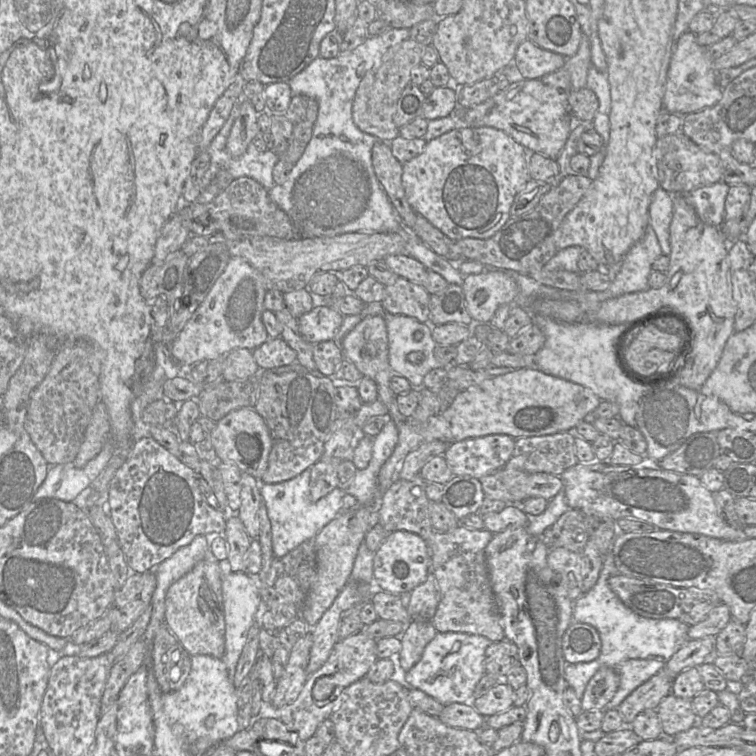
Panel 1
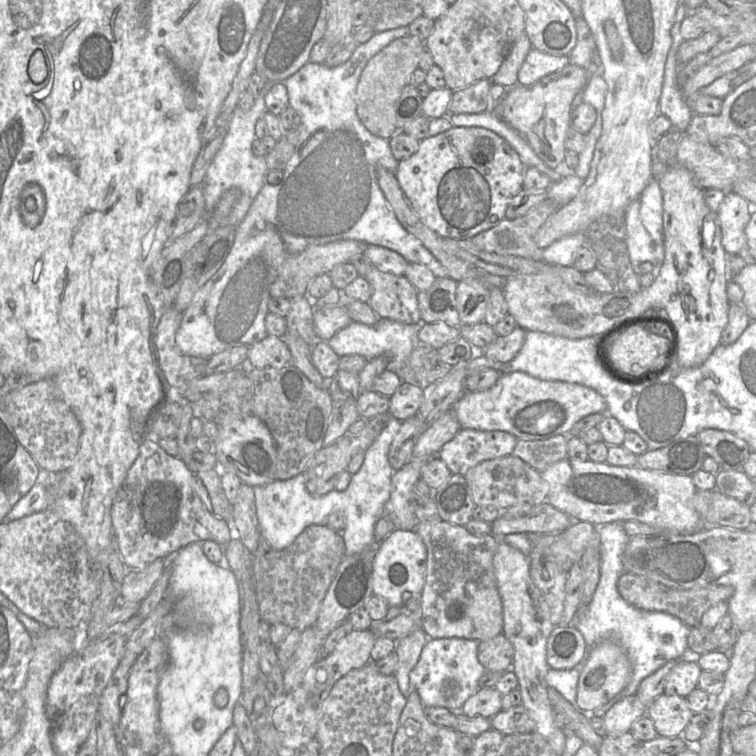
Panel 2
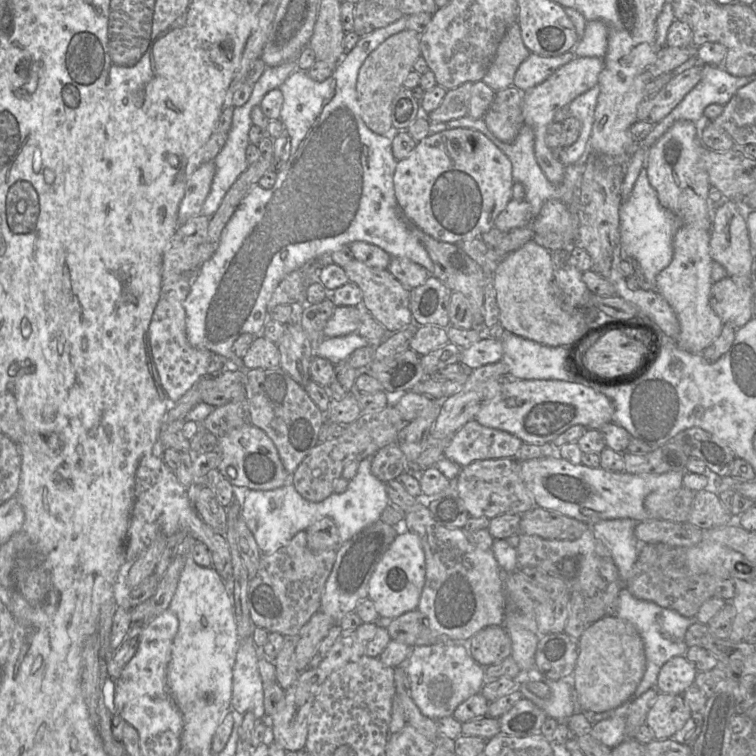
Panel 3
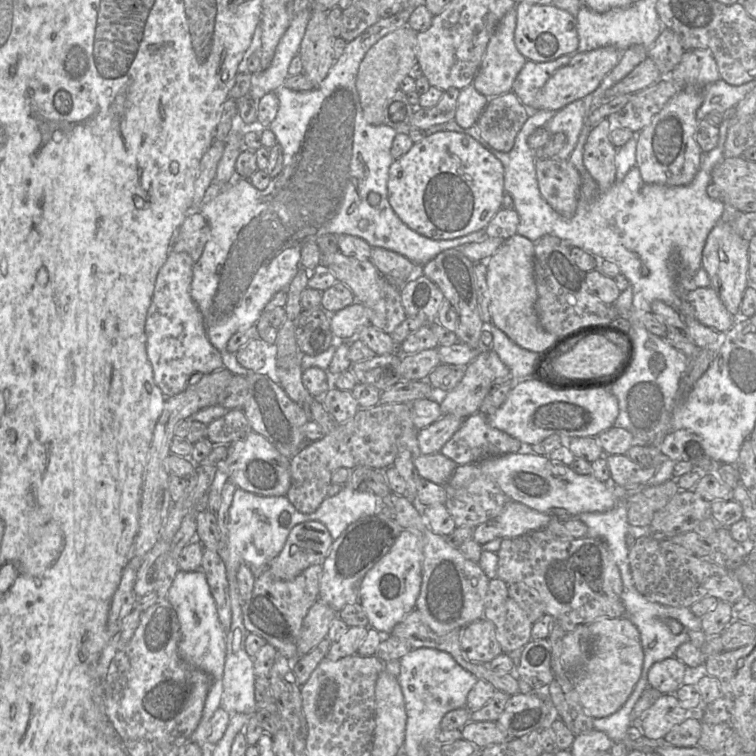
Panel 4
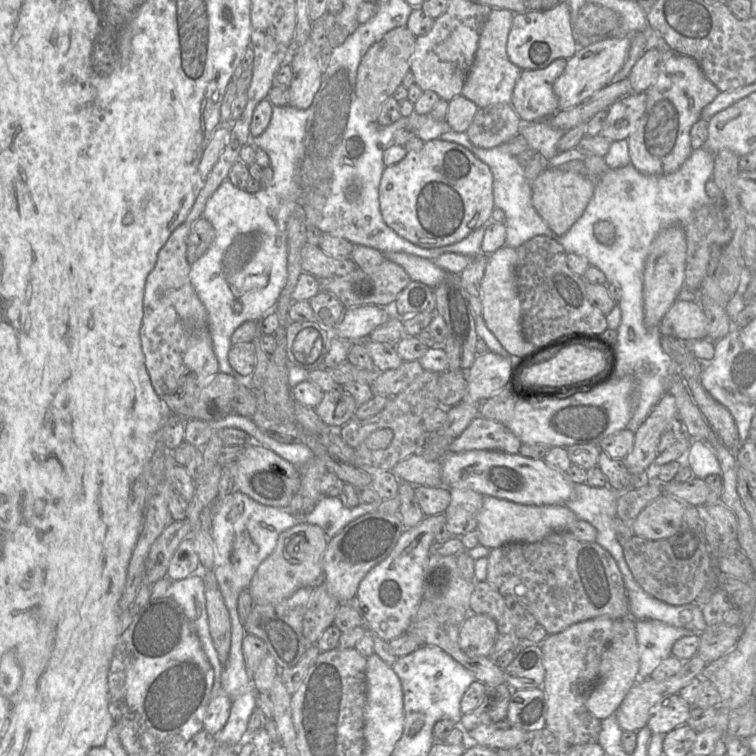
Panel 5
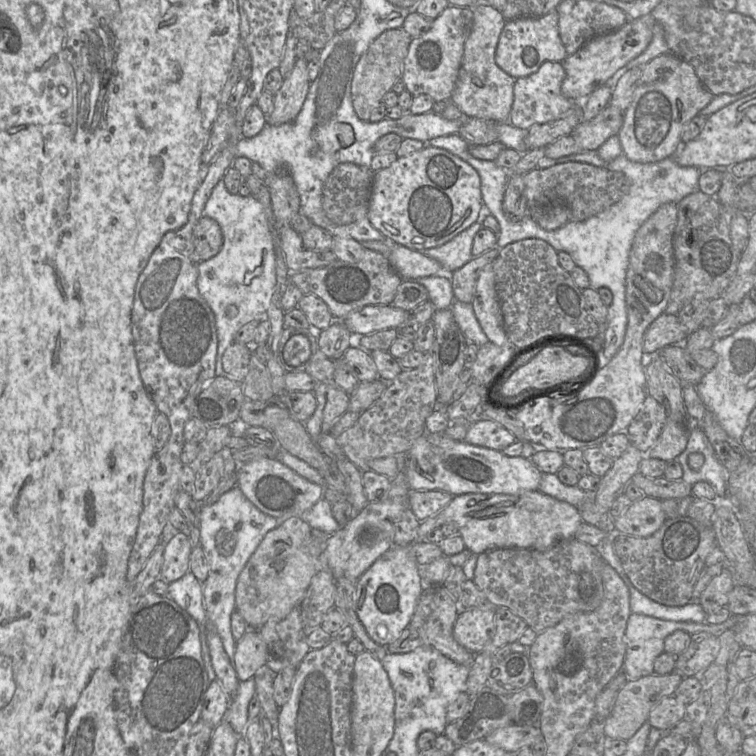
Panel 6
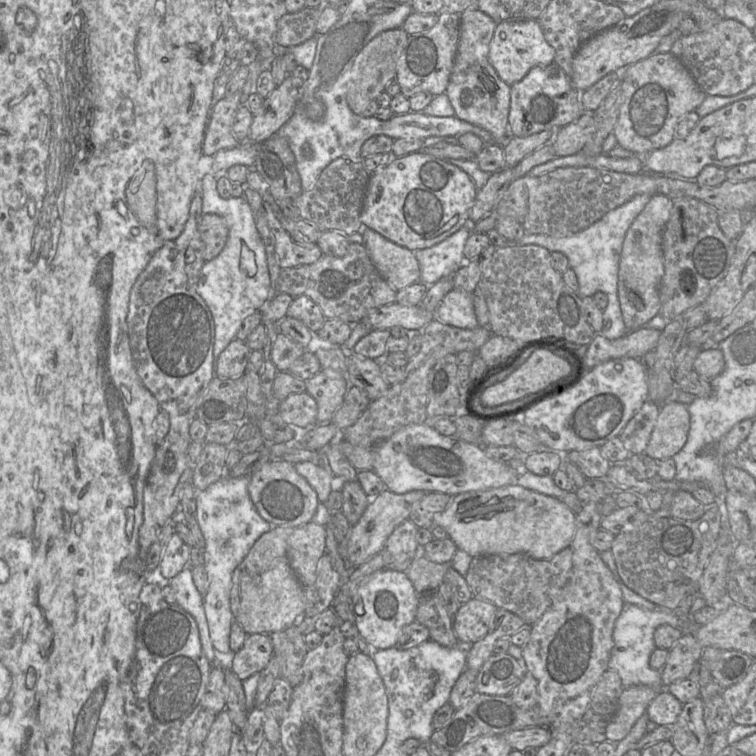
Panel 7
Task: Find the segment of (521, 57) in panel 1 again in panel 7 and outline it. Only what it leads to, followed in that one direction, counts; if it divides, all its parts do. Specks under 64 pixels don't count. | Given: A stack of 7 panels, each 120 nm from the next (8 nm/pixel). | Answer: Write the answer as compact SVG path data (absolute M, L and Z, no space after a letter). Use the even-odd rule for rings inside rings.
M556 63L532 68L522 80L511 85L509 136L525 137L544 130L557 130L574 122L585 113L580 93Z

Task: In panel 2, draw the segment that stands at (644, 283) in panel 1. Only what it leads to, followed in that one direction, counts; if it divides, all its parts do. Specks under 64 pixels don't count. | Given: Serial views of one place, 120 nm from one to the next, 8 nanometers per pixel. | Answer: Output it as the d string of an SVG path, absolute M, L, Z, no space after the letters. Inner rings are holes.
M636 198L628 205L624 216L630 261L632 266L638 266L643 262L652 262L654 265L658 265L656 264L653 241L641 222L639 209L639 198Z

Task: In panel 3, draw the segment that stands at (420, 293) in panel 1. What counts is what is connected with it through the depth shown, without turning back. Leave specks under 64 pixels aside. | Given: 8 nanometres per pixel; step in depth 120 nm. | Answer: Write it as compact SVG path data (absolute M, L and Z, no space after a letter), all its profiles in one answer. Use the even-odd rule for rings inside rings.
M353 259L343 267L350 282L355 283L362 291L361 307L369 312L387 331L392 334L413 323L409 308L410 289L403 286L387 269L370 267L363 262Z

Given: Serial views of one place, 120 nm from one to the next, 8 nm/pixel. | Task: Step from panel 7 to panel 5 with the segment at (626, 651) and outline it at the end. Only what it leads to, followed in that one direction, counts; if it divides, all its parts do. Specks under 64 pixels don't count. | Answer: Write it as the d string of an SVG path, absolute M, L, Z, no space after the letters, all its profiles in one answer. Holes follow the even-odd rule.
M635 620L635 628L640 660L638 680L642 680L645 675L650 676L658 666L657 662L653 662L654 653L658 653L659 658L668 658L673 644L678 639L694 635L687 629L674 627L659 620ZM648 645L651 645L652 664L649 662Z

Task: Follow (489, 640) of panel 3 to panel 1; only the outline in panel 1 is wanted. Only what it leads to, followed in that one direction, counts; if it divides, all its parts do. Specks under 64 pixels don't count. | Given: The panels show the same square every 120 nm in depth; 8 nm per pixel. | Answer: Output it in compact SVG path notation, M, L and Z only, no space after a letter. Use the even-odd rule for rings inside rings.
M506 639L492 642L485 651L487 674L505 677L513 668L519 666L519 650L516 644Z

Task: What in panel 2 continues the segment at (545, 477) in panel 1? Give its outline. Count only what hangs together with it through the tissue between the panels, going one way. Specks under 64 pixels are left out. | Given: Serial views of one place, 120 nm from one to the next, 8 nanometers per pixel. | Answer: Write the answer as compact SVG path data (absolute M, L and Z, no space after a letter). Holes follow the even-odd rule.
M512 455L485 460L469 469L464 476L476 506L495 508L503 512L522 503L536 506L547 502L549 485L542 478L541 471Z

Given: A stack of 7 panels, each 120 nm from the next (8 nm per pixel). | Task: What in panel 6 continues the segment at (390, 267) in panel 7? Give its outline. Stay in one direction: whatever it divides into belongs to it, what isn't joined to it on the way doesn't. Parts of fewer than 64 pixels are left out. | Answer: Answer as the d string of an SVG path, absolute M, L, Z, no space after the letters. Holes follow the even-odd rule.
M391 243L391 252L387 258L404 280L417 280L433 275L451 279L452 273L445 272L438 261L421 251L411 250L397 243Z

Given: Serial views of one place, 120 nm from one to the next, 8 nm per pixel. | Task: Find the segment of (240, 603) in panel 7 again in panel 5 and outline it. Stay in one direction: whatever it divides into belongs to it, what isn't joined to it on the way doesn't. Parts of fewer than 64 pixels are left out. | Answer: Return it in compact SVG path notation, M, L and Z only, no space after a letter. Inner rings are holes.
M297 524L282 532L274 551L259 565L248 587L254 604L277 604L304 587L314 588L323 577L323 558L328 537L317 525Z

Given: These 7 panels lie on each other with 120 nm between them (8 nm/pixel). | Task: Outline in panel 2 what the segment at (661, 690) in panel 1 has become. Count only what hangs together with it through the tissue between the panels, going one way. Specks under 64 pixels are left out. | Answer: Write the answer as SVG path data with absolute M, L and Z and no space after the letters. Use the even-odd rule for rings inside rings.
M635 695L624 698L603 716L605 734L619 736L631 731L635 721L646 714L647 708Z

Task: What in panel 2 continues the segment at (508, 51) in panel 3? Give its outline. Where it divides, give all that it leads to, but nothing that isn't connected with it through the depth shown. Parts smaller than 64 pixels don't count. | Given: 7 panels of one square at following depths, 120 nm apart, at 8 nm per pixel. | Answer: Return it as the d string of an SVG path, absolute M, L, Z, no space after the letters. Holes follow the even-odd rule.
M526 33L521 34L515 40L497 73L491 78L492 83L507 89L517 85L519 69L531 48Z

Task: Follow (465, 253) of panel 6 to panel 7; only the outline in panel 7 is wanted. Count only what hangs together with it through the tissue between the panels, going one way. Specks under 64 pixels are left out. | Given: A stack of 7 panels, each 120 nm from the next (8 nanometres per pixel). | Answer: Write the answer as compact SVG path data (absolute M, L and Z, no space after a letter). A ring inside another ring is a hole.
M468 224L447 237L442 242L429 248L413 251L420 266L420 282L430 286L445 277L451 277L466 261L463 254L466 240L472 233Z

